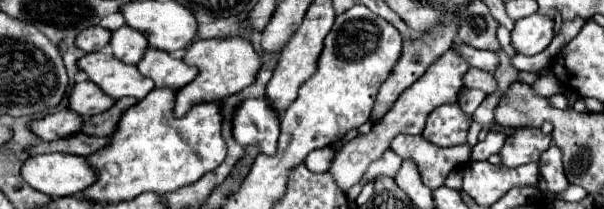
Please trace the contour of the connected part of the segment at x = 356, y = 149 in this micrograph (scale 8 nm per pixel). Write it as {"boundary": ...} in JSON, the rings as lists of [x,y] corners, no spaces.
{"boundary":[[[447,50],[441,58],[437,58],[437,62],[433,62],[427,68],[427,72],[415,84],[411,84],[405,92],[399,94],[399,98],[391,106],[389,114],[385,114],[385,118],[381,118],[381,122],[377,122],[377,126],[373,126],[369,134],[357,136],[337,150],[333,162],[327,170],[329,174],[333,174],[333,180],[337,182],[337,186],[341,186],[343,192],[347,192],[351,186],[355,186],[363,178],[369,164],[383,156],[383,152],[389,148],[389,142],[397,134],[421,134],[425,128],[425,120],[427,120],[431,110],[435,110],[441,104],[453,104],[455,102],[457,90],[463,86],[461,76],[467,72],[467,68],[469,68],[469,64],[453,50]]]}

